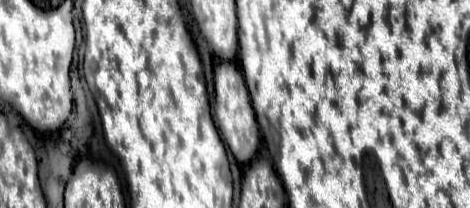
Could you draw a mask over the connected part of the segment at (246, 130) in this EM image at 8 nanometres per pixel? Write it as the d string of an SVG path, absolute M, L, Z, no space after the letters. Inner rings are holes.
M235 62L215 66L215 124L223 142L239 164L247 164L257 154L261 142L259 126L251 100L247 100L247 88L243 88L243 76L239 76L239 66Z

